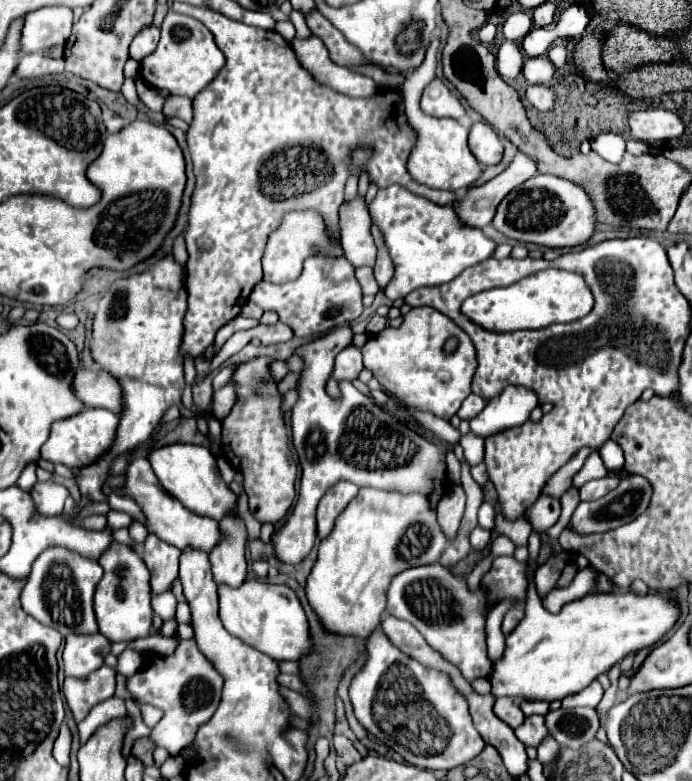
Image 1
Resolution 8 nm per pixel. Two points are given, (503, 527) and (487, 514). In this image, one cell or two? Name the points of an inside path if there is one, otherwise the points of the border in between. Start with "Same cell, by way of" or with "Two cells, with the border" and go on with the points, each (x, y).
Two cells, with the border (493, 531), (495, 529), (495, 520), (497, 517), (496, 507)

